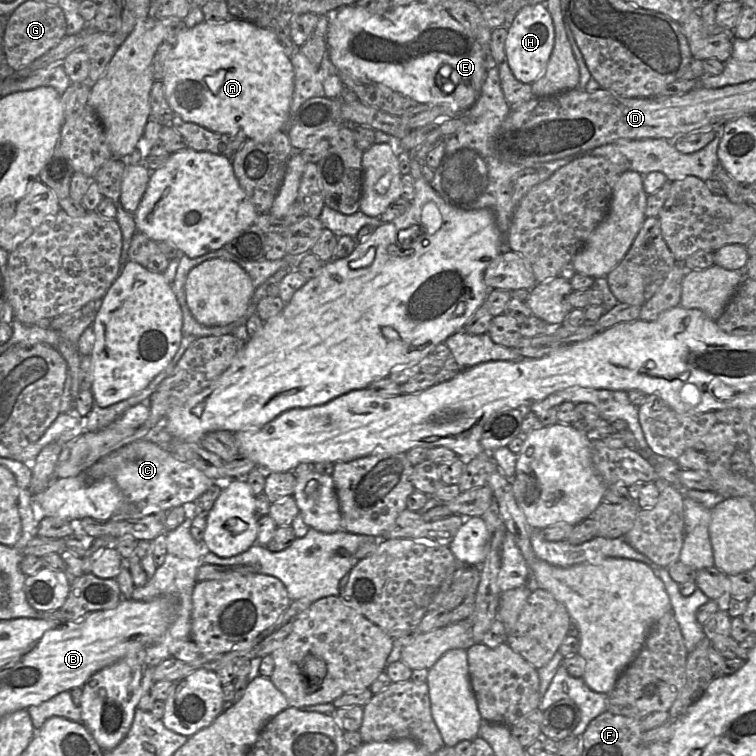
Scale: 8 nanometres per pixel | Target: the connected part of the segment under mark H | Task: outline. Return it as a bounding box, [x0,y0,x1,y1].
[505,3,555,84]

